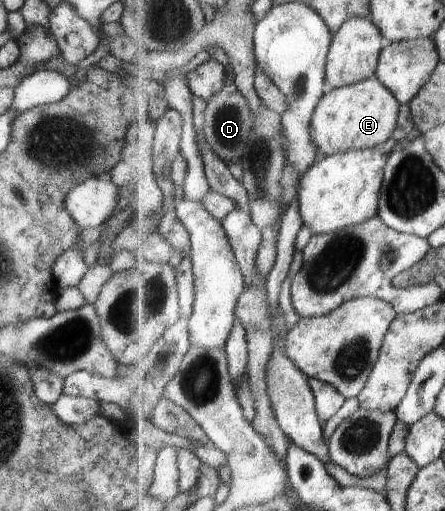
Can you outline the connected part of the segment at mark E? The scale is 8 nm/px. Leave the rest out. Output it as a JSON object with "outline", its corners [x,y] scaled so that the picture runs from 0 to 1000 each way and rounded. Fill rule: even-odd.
{"outline":[[[847,149],[804,164],[739,174],[701,235],[703,278],[717,290],[710,315],[784,294],[858,286],[892,252],[901,204]]]}

